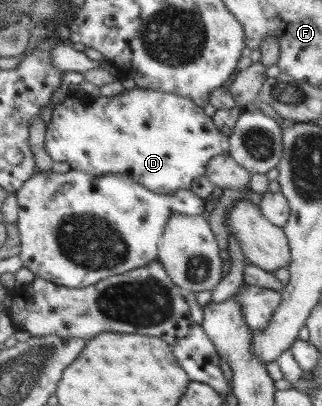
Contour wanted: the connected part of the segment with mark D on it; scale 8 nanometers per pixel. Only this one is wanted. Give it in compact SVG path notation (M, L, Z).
M137 86L129 90L124 89L123 92L112 97L104 97L96 92L90 92L79 95L68 94L64 99L64 102L52 106L52 119L48 126L46 126L46 133L44 133L44 149L47 152L46 154L52 158L53 162L65 162L70 166L71 170L86 172L86 174L90 173L93 176L115 173L116 175L129 177L133 182L146 187L156 194L170 194L181 188L191 190L192 183L196 178L206 176L206 165L210 163L210 159L229 152L229 138L216 130L212 118L205 114L202 107L196 106L194 102L186 97Z

